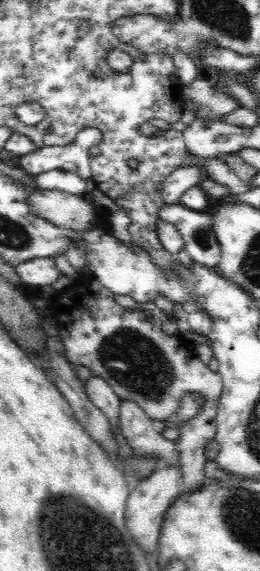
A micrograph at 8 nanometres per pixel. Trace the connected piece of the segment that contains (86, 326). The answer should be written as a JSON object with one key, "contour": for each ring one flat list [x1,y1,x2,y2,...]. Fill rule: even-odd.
{"contour":[[93,273,81,276,73,286,67,285,53,296,55,304,51,304,51,312,55,316,57,334,63,342,65,360,72,366,82,366,90,370,95,378,100,378,110,386,122,402,134,402,153,420,157,426,161,422,171,420,181,408,181,400,187,394,198,394,202,400,201,406,194,415,177,421,176,448,181,461,181,480,177,483,179,492,195,490,204,483,204,464,208,461,205,450,211,440,215,441,217,434,216,416,219,398,223,390,223,381,217,371,209,369,207,363,199,359,194,351,194,345,189,342,189,348,181,348,181,340,169,340,163,331,162,317,150,305,139,304,136,310,120,306,111,294,94,276]]}

